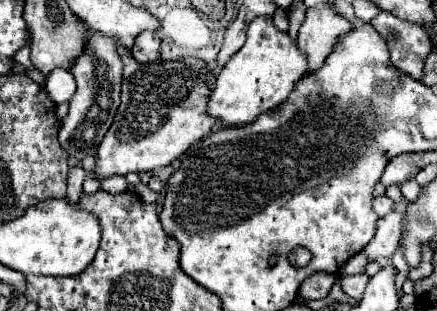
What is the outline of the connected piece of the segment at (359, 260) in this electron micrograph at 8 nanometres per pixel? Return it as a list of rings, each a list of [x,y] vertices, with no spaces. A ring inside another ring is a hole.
[[[358,252],[354,254],[342,268],[340,268],[340,274],[346,276],[346,274],[362,274],[366,270],[366,264],[368,264],[368,258],[366,258],[366,252]]]

